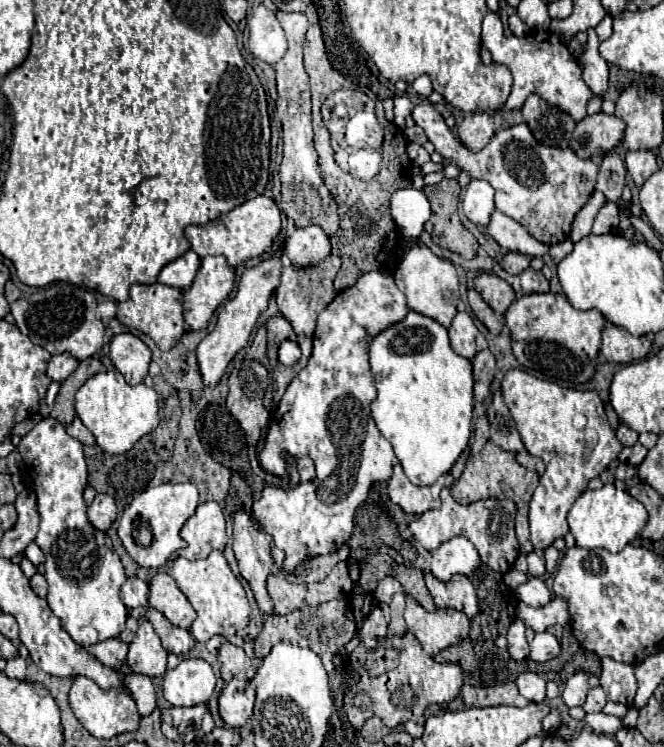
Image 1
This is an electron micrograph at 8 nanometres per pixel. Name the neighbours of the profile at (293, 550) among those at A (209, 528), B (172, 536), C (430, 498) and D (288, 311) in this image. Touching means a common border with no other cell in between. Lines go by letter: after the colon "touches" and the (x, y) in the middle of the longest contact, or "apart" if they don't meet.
A: apart
B: apart
C: touches (392, 470)
D: touches (320, 313)

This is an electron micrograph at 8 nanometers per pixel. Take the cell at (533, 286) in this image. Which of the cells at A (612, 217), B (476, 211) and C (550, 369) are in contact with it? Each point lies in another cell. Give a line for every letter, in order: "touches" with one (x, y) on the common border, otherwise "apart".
A: apart
B: apart
C: touches (532, 292)

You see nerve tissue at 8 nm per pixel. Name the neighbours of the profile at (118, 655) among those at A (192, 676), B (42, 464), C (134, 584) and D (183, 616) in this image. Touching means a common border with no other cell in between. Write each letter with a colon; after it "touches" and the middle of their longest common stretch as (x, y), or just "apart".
A: apart
B: touches (101, 641)
C: apart
D: apart

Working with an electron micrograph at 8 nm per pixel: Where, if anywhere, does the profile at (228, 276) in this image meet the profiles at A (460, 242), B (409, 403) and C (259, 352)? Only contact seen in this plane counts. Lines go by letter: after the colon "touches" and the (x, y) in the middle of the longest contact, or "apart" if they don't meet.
A: apart
B: apart
C: apart

